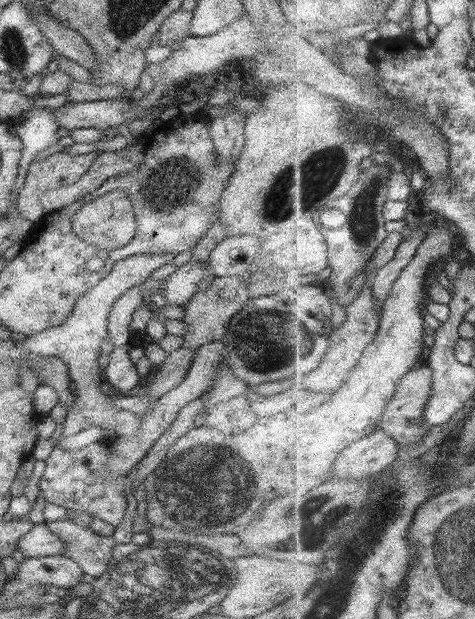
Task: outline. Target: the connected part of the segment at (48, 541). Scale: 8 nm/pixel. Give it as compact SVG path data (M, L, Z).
M33 524L32 528L19 538L18 550L25 558L62 555L64 543L46 526Z

